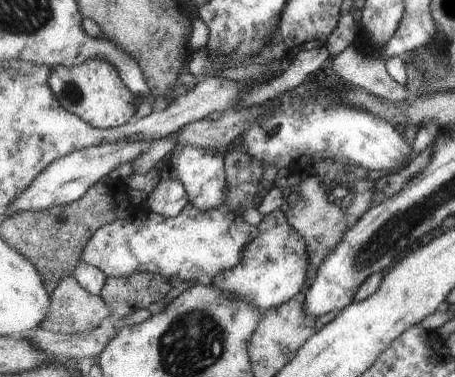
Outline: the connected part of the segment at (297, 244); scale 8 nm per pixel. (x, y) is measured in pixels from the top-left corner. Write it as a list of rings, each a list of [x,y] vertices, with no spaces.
[[[283,208],[266,214],[258,226],[258,235],[246,246],[244,261],[217,275],[212,283],[216,289],[231,293],[257,305],[262,311],[280,307],[295,298],[308,284],[312,269],[312,252],[308,242],[289,224]]]

